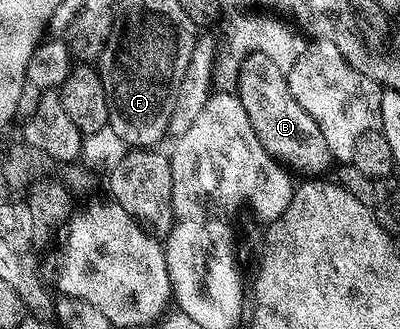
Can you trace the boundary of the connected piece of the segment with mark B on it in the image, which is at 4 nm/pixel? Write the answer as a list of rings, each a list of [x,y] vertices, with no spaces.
[[[252,53],[241,63],[236,79],[236,95],[239,104],[247,112],[260,144],[275,161],[291,171],[299,170],[306,174],[302,176],[325,175],[322,173],[330,166],[331,143],[326,141],[312,116],[308,116],[308,112],[304,112],[304,108],[296,104],[296,98],[288,88],[284,70],[269,53]]]

